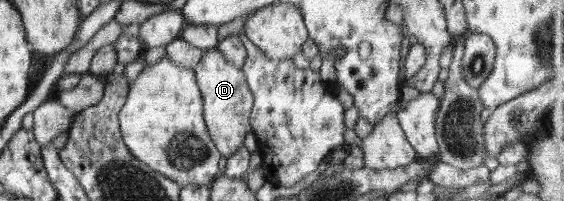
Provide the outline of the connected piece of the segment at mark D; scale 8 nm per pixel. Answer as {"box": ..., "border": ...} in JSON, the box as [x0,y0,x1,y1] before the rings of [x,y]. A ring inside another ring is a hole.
{"box":[193,48,253,157],"border":[[[218,48],[204,51],[198,66],[193,70],[201,92],[203,117],[207,131],[218,152],[222,156],[229,157],[240,148],[240,145],[244,145],[244,137],[251,130],[249,122],[253,107],[252,91],[247,85],[241,68],[227,62]]]}

